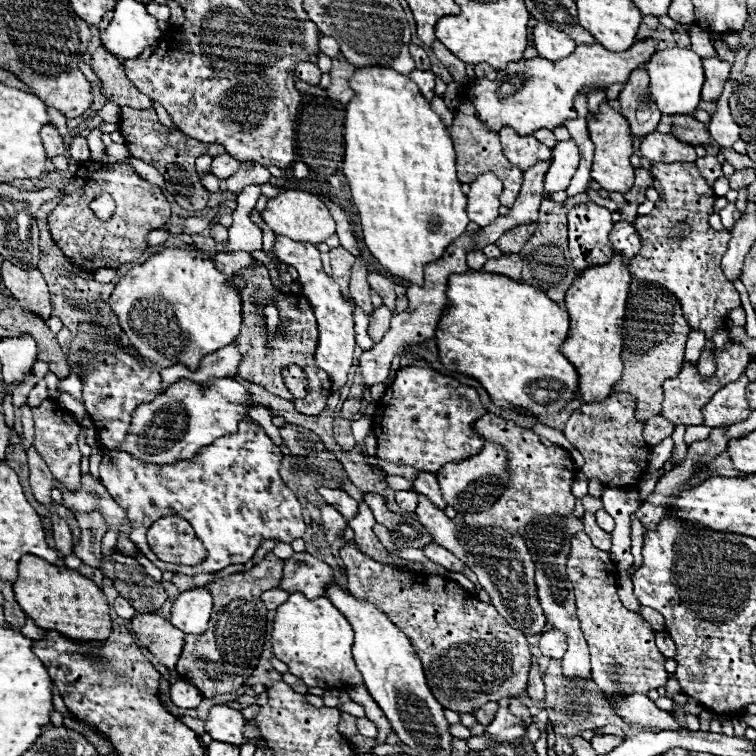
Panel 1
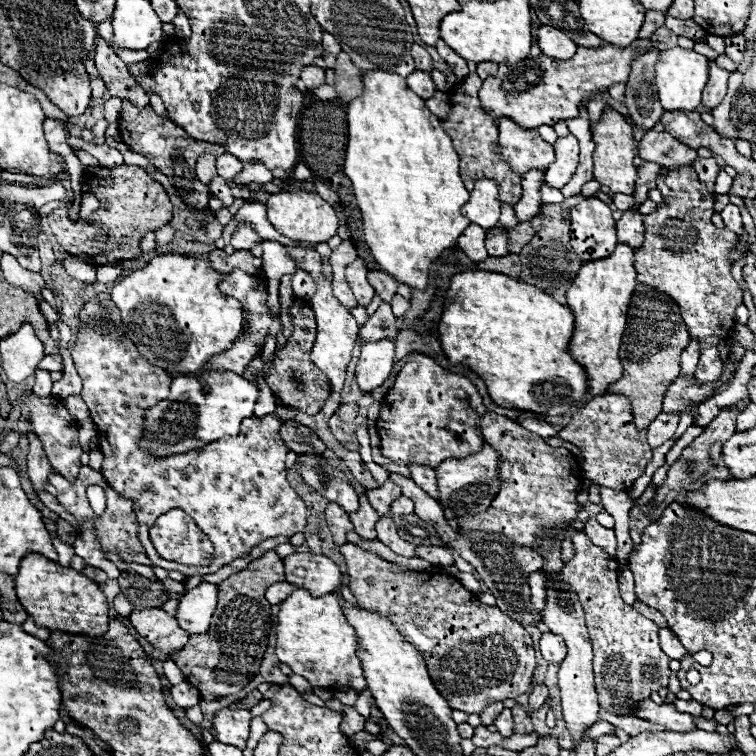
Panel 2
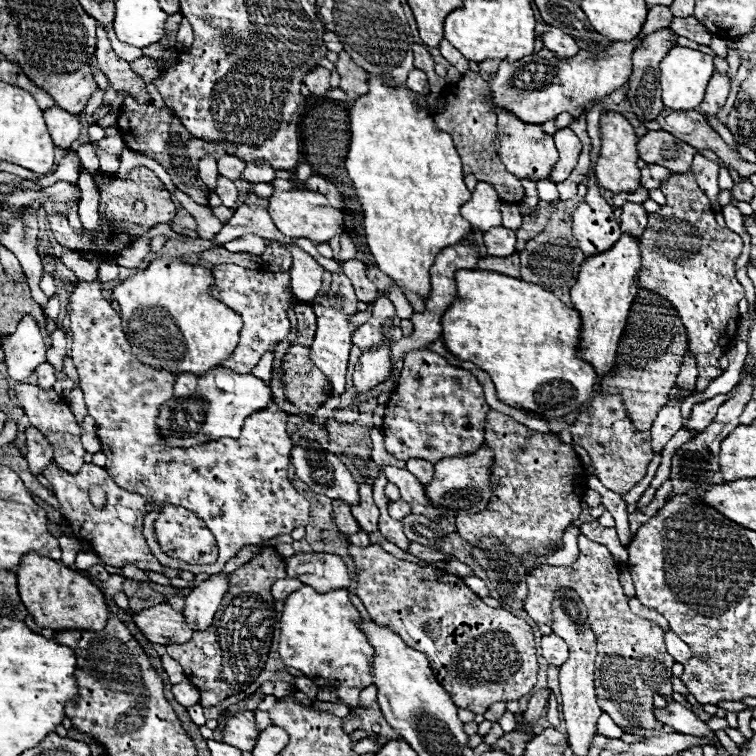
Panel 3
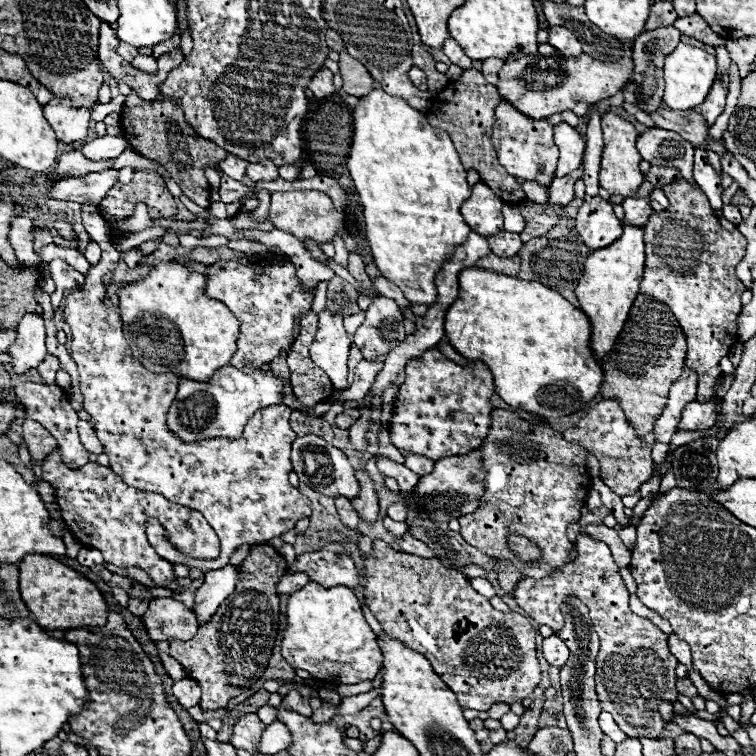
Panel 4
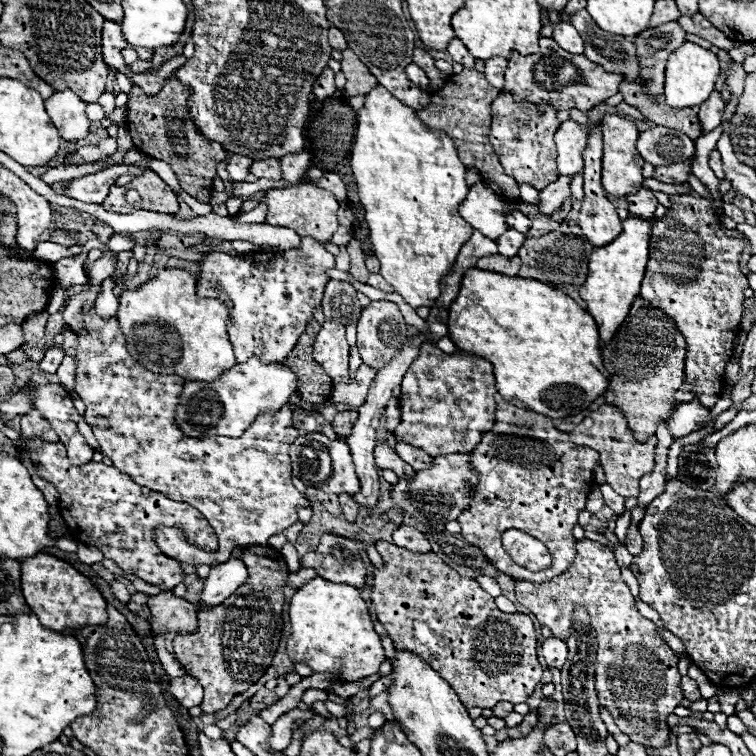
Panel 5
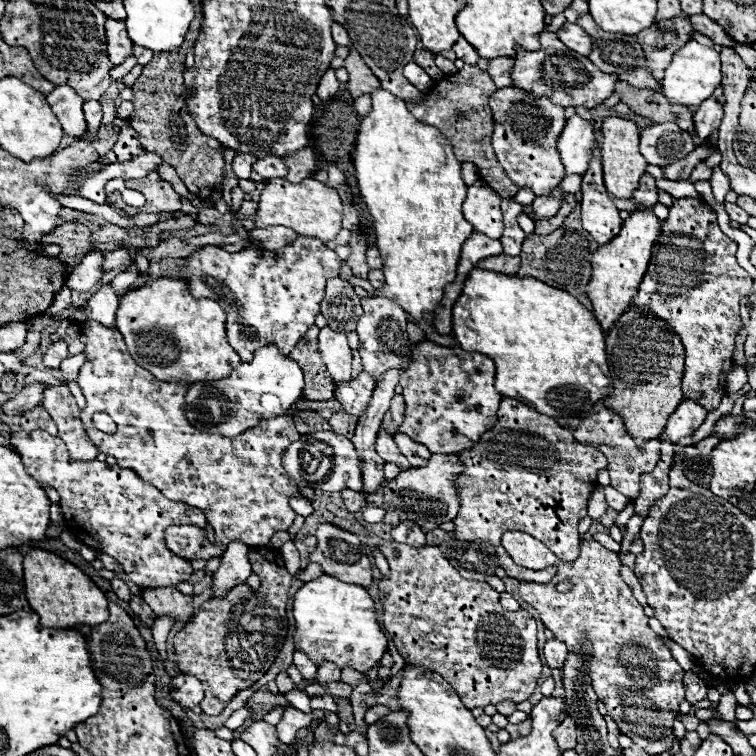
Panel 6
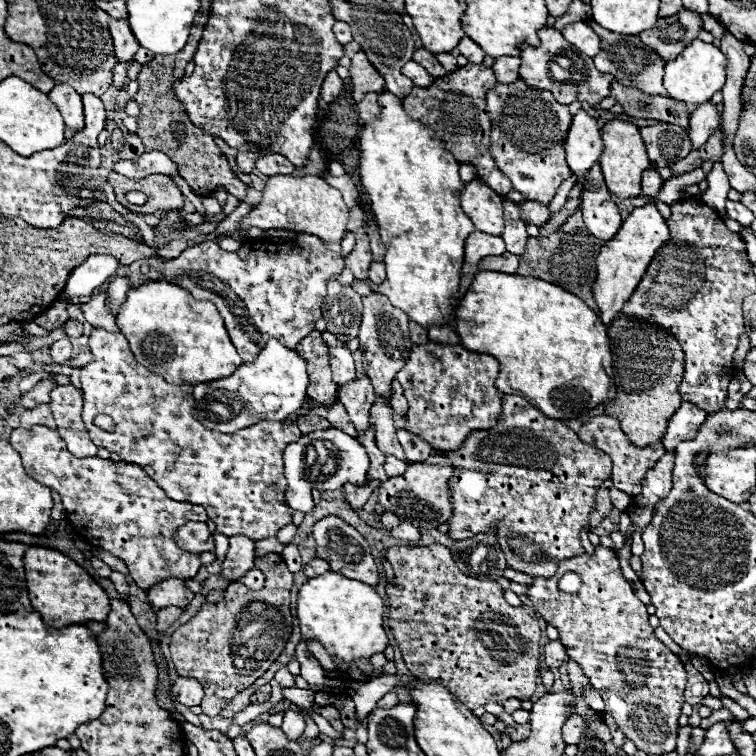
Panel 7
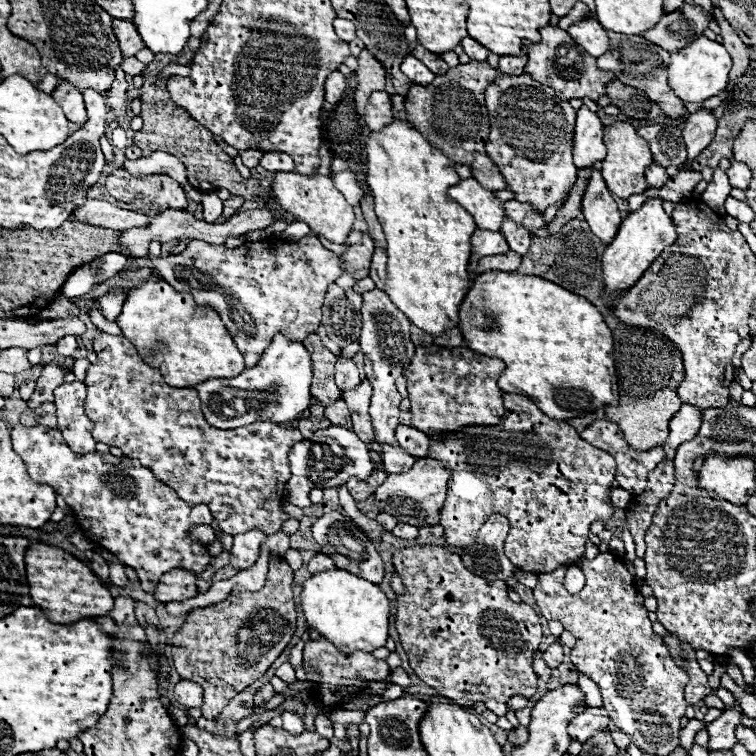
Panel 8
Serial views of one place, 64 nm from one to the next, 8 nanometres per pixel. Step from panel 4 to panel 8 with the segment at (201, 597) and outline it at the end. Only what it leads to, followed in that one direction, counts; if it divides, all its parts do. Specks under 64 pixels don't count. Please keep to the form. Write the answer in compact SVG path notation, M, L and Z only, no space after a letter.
M250 530L246 534L236 534L234 536L234 546L232 546L232 554L230 554L230 564L236 566L238 570L244 570L248 566L252 566L258 560L258 550L260 544L268 540L268 534L264 534L262 530Z

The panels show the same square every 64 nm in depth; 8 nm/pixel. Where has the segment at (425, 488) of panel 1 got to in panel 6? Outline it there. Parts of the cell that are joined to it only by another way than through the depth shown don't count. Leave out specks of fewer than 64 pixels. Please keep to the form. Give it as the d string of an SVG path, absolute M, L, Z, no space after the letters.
M396 432L394 440L396 440L400 452L410 460L412 466L424 466L424 464L428 464L428 458L432 456L432 452L428 448L424 448L418 442L412 442L412 438L408 438L402 432Z

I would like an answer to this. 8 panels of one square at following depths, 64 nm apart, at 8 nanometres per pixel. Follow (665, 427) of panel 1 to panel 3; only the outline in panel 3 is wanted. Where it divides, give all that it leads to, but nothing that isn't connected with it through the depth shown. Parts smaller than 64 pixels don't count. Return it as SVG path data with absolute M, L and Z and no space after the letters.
M684 398L670 400L660 412L658 418L654 420L650 432L652 432L652 448L654 454L660 454L666 446L666 442L682 428L682 414L680 414L680 404Z

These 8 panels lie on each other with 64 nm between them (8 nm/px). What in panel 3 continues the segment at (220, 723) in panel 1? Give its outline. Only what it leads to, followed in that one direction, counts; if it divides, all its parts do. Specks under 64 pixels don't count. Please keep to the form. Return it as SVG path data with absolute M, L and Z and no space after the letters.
M248 710L238 712L226 720L226 728L224 728L226 744L244 752L252 752L256 740L258 740L258 730L256 730L254 712L248 712Z

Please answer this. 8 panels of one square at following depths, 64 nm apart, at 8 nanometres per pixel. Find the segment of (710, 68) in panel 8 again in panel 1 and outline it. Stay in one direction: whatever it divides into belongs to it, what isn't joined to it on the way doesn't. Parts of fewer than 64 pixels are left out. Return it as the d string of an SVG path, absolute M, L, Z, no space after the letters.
M688 48L658 50L648 62L650 94L662 114L692 114L700 102L700 90L704 84L702 58Z

